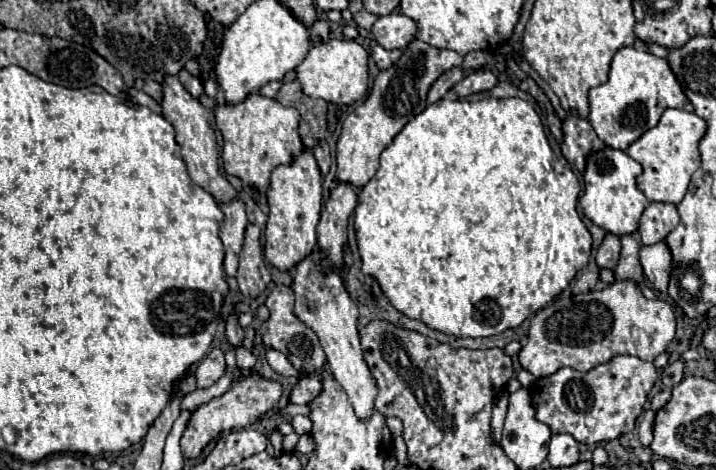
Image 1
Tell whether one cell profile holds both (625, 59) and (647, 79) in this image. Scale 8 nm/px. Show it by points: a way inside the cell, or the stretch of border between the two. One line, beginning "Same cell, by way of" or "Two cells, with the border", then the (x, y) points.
Same cell, by way of (639, 70), (649, 75)

